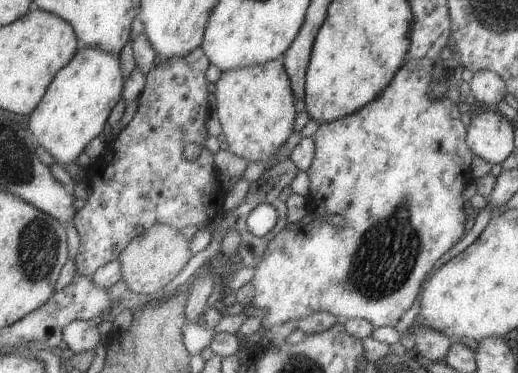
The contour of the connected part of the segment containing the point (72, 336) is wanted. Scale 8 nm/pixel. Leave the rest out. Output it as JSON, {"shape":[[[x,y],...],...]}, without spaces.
{"shape":[[[94,319],[72,321],[63,328],[63,340],[69,346],[68,354],[92,350],[100,343],[100,335]]]}

